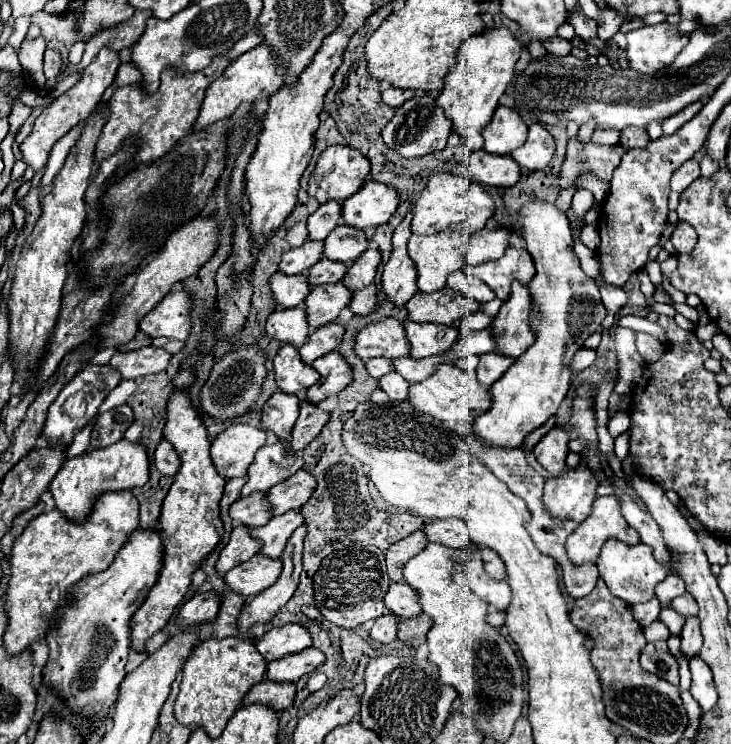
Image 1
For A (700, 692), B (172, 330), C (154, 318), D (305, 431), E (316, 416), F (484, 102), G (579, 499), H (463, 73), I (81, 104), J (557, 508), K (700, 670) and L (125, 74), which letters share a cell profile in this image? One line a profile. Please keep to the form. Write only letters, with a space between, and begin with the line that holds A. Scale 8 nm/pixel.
A K
B C
D E
F H
G J
I
L

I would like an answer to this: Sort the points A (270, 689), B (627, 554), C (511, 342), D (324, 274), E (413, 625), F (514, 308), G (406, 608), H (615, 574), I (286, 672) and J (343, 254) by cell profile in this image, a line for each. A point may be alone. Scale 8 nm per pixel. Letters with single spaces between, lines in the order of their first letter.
A
B H
C F
D
E
G
I
J

